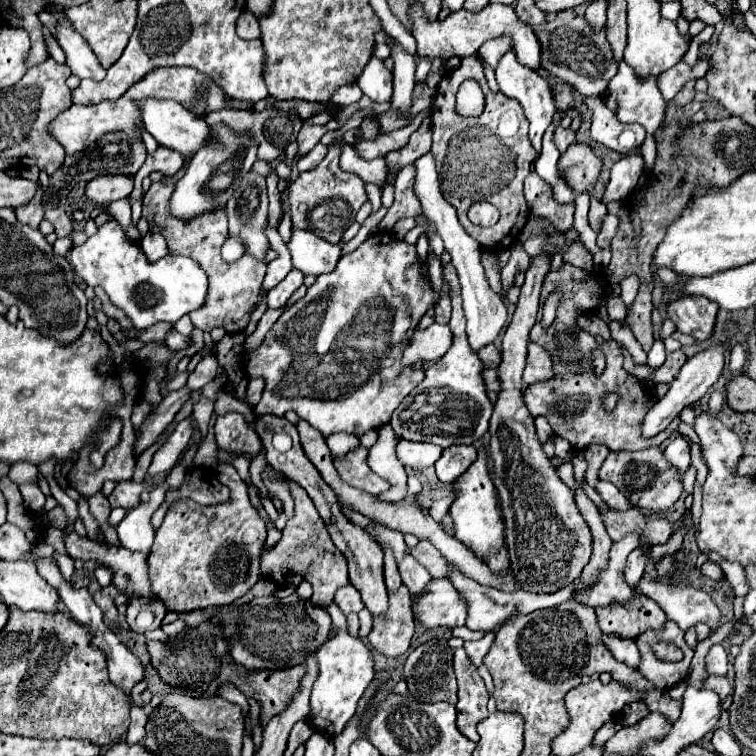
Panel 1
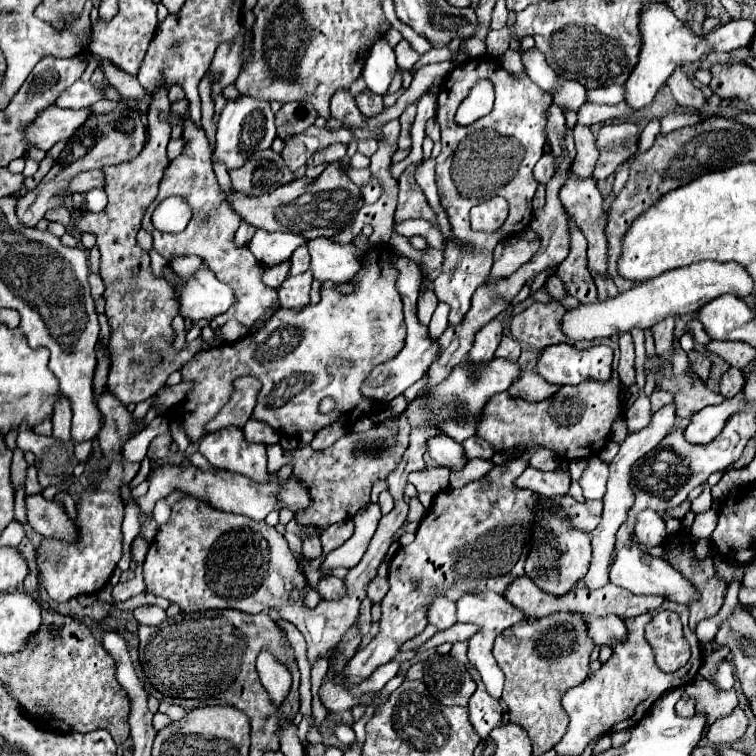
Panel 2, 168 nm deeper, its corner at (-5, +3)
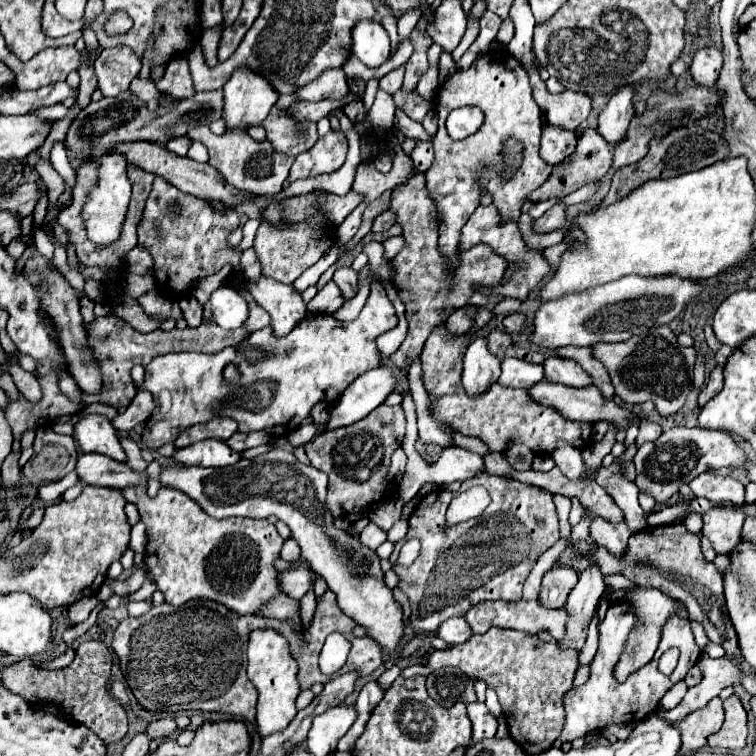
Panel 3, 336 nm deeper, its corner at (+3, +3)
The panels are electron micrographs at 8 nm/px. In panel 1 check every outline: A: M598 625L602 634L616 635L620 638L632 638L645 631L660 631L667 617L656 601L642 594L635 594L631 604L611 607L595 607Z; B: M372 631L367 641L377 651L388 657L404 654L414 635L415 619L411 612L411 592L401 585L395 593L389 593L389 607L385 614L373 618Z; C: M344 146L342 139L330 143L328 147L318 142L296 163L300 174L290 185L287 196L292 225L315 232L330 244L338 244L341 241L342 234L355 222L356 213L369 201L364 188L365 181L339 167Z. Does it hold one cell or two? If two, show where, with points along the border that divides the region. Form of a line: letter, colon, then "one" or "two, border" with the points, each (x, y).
A: one
B: one
C: two, border (327, 147), (319, 163), (309, 170), (300, 172)

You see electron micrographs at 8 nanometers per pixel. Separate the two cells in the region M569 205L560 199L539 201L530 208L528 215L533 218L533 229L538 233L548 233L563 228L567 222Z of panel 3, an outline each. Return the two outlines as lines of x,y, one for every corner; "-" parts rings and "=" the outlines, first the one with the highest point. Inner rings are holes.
549,199
547,201
539,201
530,208
528,211
528,215
534,219
540,218
544,212
549,210
553,204
556,204
556,202
560,202
560,199
=
560,200
544,212
540,218
533,221
533,229
538,233
548,233
563,228
567,222
567,209
569,205

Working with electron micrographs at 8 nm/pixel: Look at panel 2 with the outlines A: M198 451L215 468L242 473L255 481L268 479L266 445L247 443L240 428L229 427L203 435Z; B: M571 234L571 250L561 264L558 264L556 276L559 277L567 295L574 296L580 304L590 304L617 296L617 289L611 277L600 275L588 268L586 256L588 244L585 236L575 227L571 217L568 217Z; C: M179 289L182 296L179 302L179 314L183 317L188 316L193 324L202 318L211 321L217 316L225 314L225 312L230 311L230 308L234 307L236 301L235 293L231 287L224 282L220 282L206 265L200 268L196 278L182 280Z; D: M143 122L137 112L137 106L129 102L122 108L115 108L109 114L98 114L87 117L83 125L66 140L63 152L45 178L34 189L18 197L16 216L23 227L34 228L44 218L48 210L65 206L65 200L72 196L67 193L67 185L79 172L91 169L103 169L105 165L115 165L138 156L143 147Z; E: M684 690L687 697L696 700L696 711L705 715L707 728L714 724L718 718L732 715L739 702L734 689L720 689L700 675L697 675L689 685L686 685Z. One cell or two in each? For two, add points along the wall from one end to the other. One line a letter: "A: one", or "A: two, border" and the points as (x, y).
A: one
B: two, border (588, 268), (594, 283), (598, 298)
C: one
D: one
E: one

